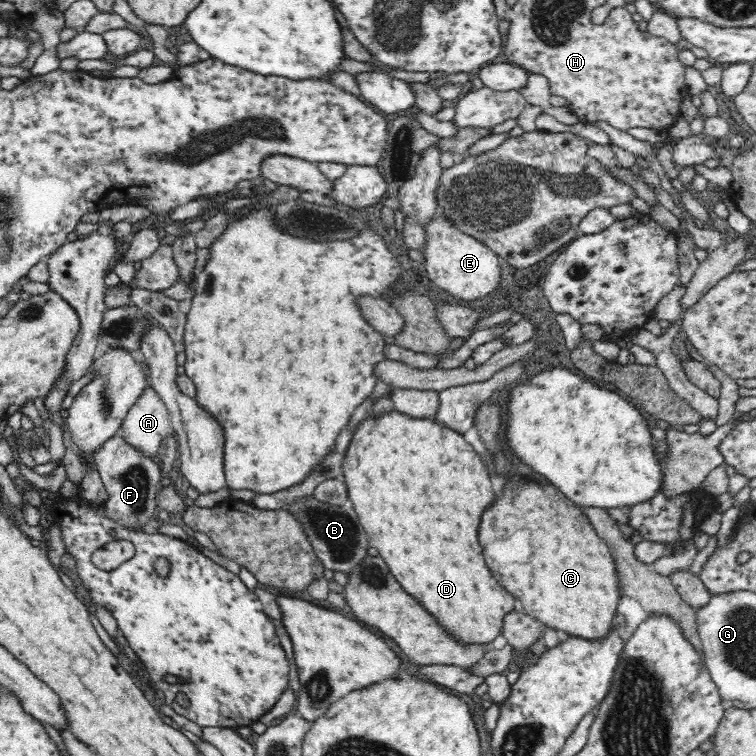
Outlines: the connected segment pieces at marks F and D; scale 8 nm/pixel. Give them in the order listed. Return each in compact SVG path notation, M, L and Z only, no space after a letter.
M120 432L94 450L92 459L108 495L104 502L105 511L112 520L130 528L144 528L154 516L158 494L156 488L162 486L165 480L161 475L162 466L153 457L128 444Z
M394 411L382 414L380 418L369 418L361 422L355 433L351 437L349 447L343 458L343 474L342 477L347 486L350 504L353 505L357 512L360 523L364 527L366 534L369 536L369 546L374 546L378 549L379 556L386 561L390 573L396 578L398 584L416 600L420 600L420 605L426 609L432 616L436 616L438 624L444 627L458 643L464 644L480 644L488 645L498 635L501 634L504 617L516 610L519 605L514 604L514 598L496 582L496 578L490 574L484 556L482 556L482 548L478 544L478 526L480 526L480 518L482 512L494 504L496 496L488 478L488 472L480 460L480 456L474 452L474 448L464 440L463 435L456 431L438 424L431 419L417 420L406 414Z

